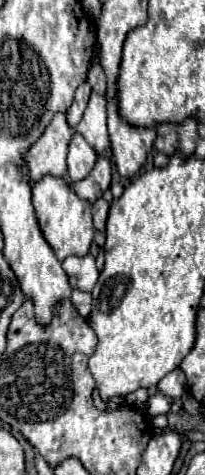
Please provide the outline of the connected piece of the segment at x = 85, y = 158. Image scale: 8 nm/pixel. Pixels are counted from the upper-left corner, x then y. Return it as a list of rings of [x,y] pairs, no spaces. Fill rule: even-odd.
[[[75,133],[69,141],[69,157],[67,157],[67,175],[71,181],[79,181],[91,173],[97,161],[95,149],[83,139],[83,135]]]

